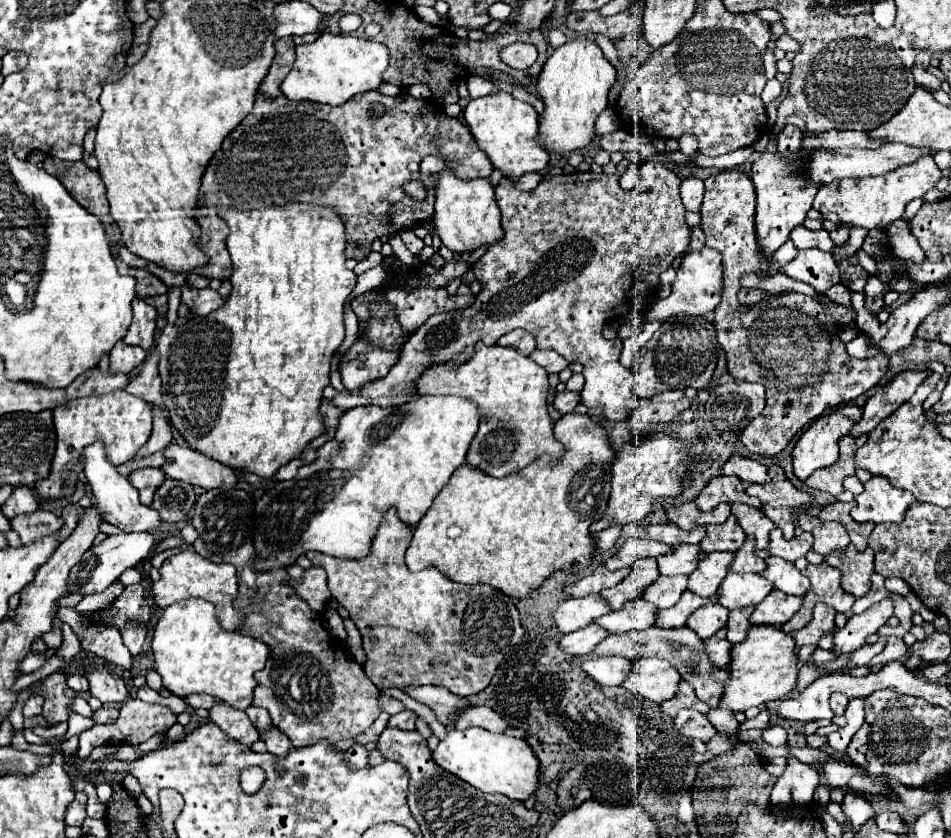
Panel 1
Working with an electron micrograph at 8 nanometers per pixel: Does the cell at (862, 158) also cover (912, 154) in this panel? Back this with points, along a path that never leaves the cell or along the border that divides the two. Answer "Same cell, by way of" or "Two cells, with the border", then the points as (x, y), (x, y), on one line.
Same cell, by way of (908, 152)

